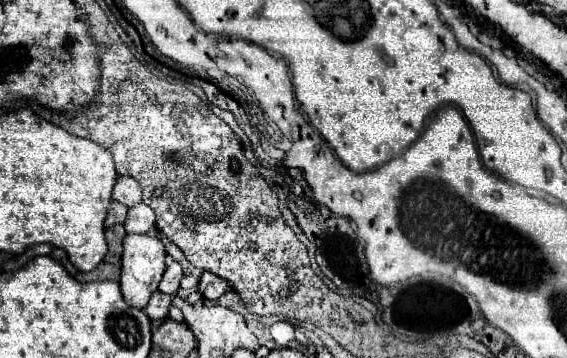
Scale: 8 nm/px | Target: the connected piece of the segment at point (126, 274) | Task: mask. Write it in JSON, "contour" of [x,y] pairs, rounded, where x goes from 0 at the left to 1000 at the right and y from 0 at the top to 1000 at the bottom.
{"contour":[[[224,654],[217,676],[217,721],[213,721],[213,821],[220,844],[235,860],[256,860],[266,821],[277,810],[284,771],[291,760],[291,687],[280,665],[263,654]]]}

